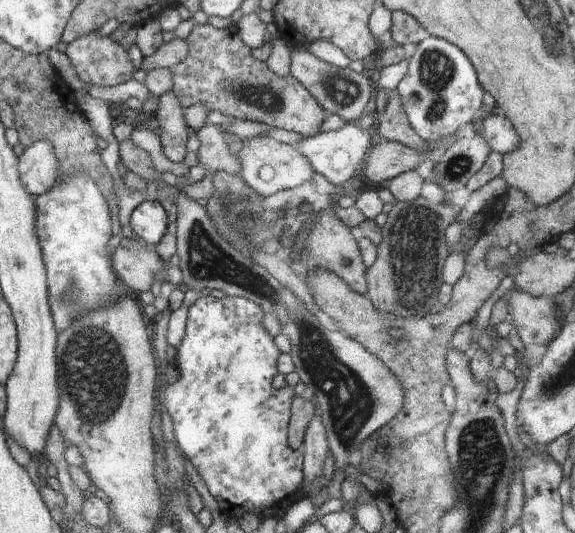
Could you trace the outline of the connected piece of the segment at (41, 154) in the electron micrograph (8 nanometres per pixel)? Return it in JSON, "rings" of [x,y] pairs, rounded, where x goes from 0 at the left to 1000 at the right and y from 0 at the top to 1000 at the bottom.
{"rings":[[[63,261],[33,295],[35,343],[63,371],[83,358],[104,336],[103,308],[90,268],[83,261]]]}

